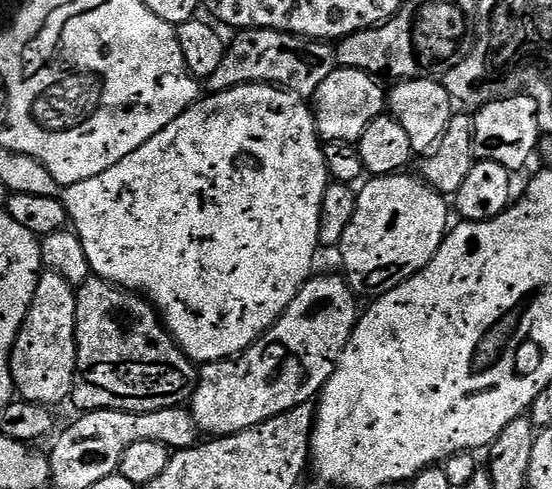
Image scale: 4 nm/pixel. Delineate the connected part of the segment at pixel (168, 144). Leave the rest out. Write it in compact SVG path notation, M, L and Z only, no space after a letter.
M244 84L219 94L207 93L199 97L194 105L176 116L168 128L156 132L152 140L136 148L132 156L124 156L120 164L112 164L108 172L100 172L100 176L92 176L92 180L80 180L80 184L65 187L60 197L72 223L73 233L77 234L84 248L84 256L88 256L91 271L105 282L112 282L115 286L137 292L149 299L158 311L162 325L169 330L191 362L224 362L243 354L265 330L272 329L275 320L281 318L288 304L296 300L303 284L309 282L315 273L314 253L320 250L320 212L324 192L331 181L326 170L323 145L314 123L313 109L297 94L281 86Z

